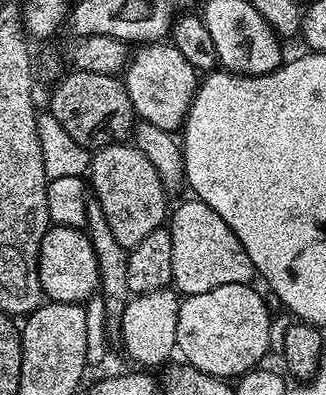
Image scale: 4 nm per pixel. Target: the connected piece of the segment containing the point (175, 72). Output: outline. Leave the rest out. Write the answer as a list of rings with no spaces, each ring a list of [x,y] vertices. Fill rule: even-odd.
[[[171,41],[143,43],[136,50],[130,54],[129,62],[126,63],[123,70],[123,82],[127,89],[127,97],[131,97],[134,116],[151,125],[159,125],[159,129],[164,131],[180,132],[185,115],[193,104],[193,94],[197,92],[199,72],[189,64],[187,57],[183,57],[183,53],[179,53],[179,49],[175,49],[175,45]]]

